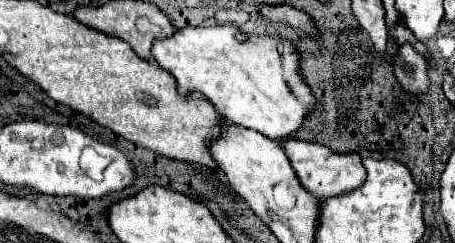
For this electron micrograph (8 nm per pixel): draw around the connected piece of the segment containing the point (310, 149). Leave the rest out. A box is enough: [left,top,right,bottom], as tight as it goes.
[282,140,366,200]

